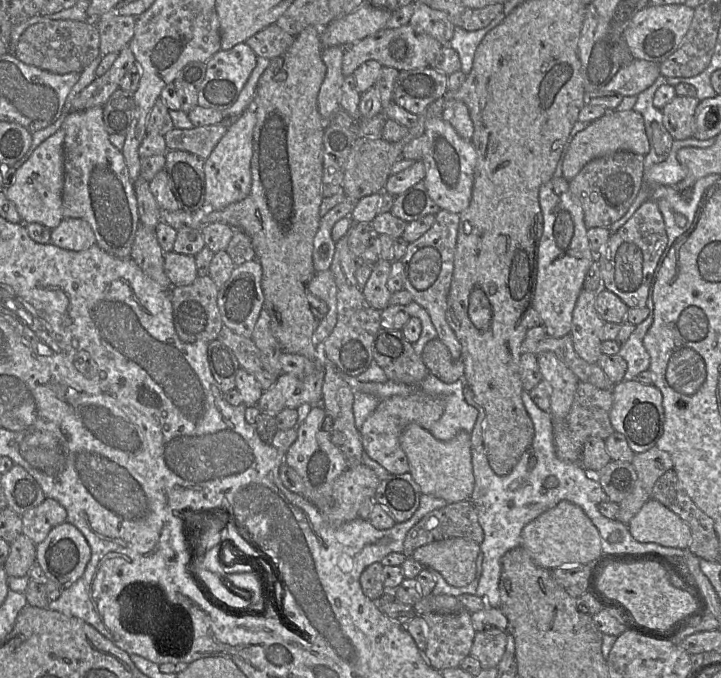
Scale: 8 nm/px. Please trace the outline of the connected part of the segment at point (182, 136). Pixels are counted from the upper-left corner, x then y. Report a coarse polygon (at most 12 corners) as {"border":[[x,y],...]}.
{"border":[[225,124],[165,134],[168,150],[207,159],[227,131]]}

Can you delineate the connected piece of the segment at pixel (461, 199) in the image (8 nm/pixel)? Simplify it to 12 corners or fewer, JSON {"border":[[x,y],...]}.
{"border":[[441,116],[428,119],[424,185],[460,215],[472,198],[471,141]]}

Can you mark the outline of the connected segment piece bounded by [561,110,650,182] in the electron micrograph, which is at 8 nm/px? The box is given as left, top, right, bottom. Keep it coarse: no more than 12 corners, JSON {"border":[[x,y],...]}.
{"border":[[614,111],[566,143],[570,182],[591,160],[616,151],[645,156],[643,116]]}

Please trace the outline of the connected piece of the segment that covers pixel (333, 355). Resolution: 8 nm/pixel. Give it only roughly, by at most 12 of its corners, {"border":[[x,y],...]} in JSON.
{"border":[[348,235],[330,266],[337,323],[323,355],[357,377],[374,362],[381,311],[358,288]]}

